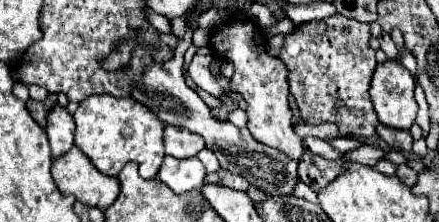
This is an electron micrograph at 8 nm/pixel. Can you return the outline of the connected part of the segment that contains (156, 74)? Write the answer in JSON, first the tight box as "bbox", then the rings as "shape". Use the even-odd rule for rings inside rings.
{"bbox":[131,24,299,196],"shape":[[[187,24],[185,36],[179,38],[179,42],[177,42],[175,58],[171,58],[169,62],[163,62],[163,64],[153,62],[153,66],[149,66],[149,70],[145,70],[145,74],[141,74],[141,82],[137,82],[137,90],[133,90],[131,96],[137,102],[141,102],[143,106],[147,106],[165,124],[185,126],[187,130],[193,130],[195,134],[199,134],[207,142],[207,148],[219,158],[219,164],[223,170],[229,170],[231,174],[243,176],[249,184],[257,186],[267,196],[291,194],[291,190],[295,188],[295,184],[299,180],[297,164],[291,162],[279,150],[257,142],[249,134],[247,128],[237,128],[231,122],[215,120],[211,116],[211,110],[197,96],[197,92],[185,84],[185,80],[183,80],[183,54],[191,46],[191,34],[193,34],[193,28],[191,28],[191,24]]]}

